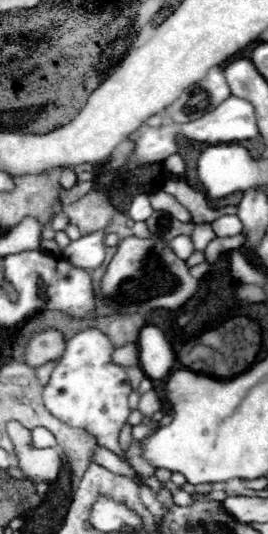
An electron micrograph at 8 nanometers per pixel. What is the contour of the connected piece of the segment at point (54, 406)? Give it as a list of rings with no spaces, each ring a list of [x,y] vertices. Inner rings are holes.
[[[95,328],[83,330],[69,338],[65,354],[59,358],[57,368],[53,370],[43,390],[43,402],[53,416],[57,416],[69,426],[85,428],[97,438],[99,446],[121,454],[119,432],[131,412],[127,398],[133,388],[123,366],[117,366],[111,360],[113,350],[115,346],[109,342],[109,338]]]

